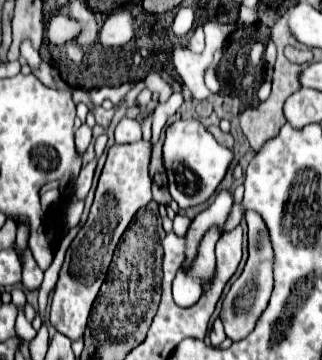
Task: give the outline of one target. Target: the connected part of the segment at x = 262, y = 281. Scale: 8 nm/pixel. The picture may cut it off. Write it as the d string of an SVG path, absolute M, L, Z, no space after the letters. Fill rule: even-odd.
M246 212L246 222L248 222L250 256L248 256L248 262L246 262L240 278L230 286L230 290L222 302L222 312L220 312L226 336L232 342L246 338L254 330L254 324L256 324L258 316L264 312L264 308L270 300L270 292L272 292L272 248L270 248L270 240L268 240L268 230L264 228L264 222L260 220L260 216L256 216L256 212Z

